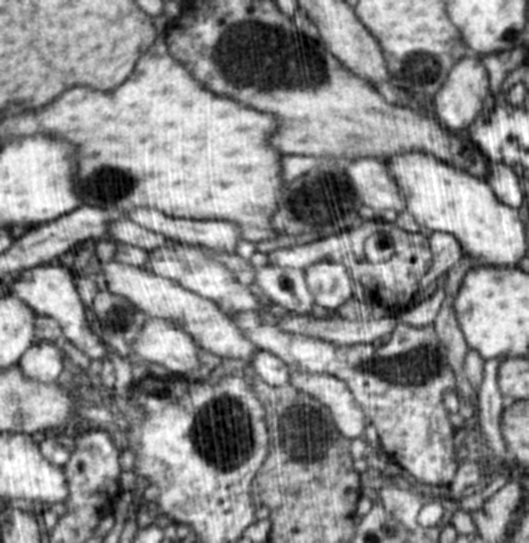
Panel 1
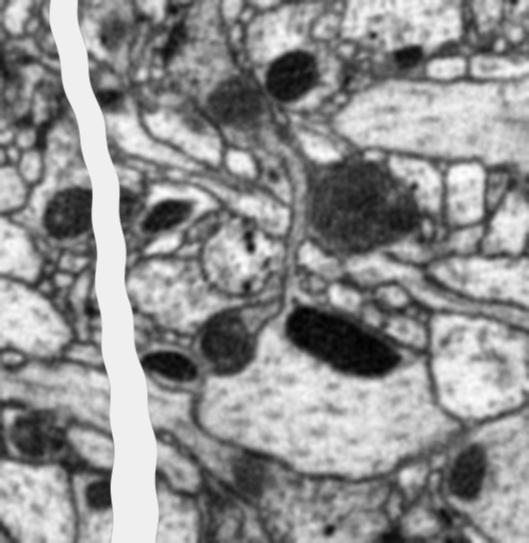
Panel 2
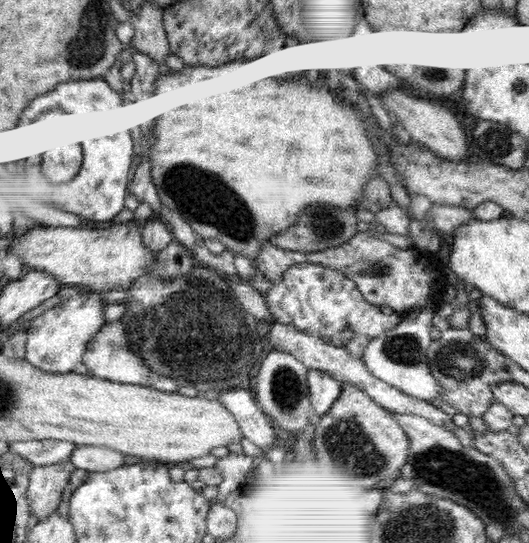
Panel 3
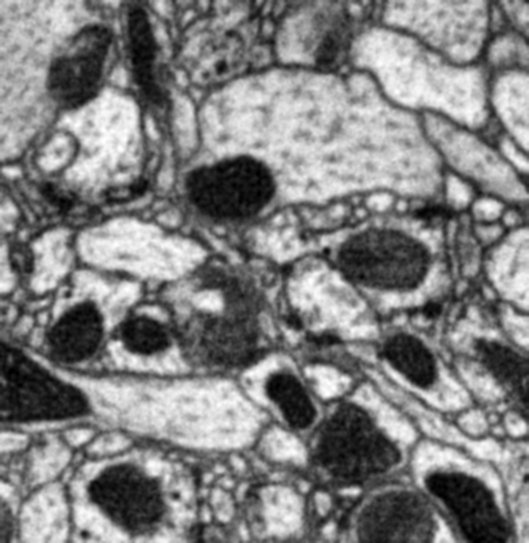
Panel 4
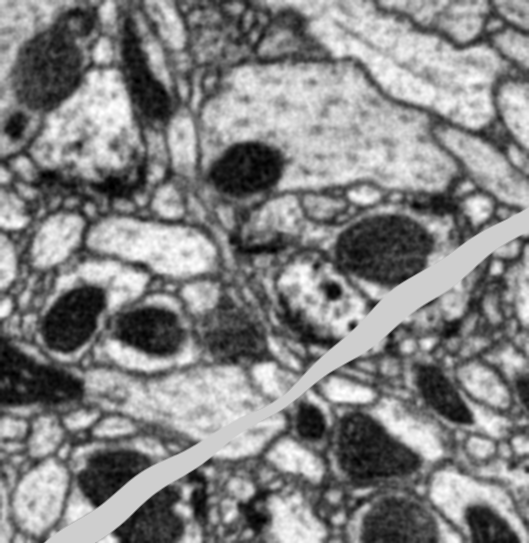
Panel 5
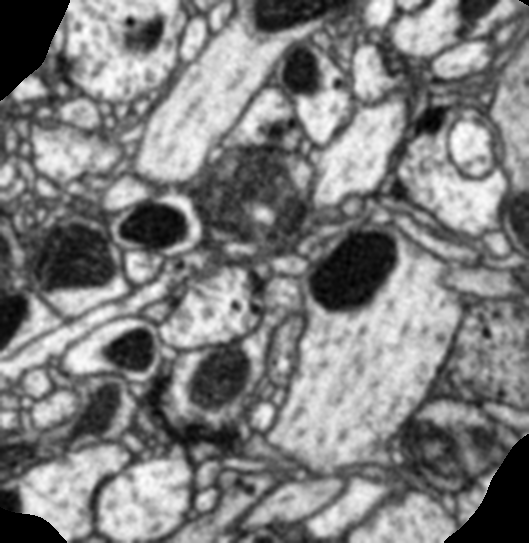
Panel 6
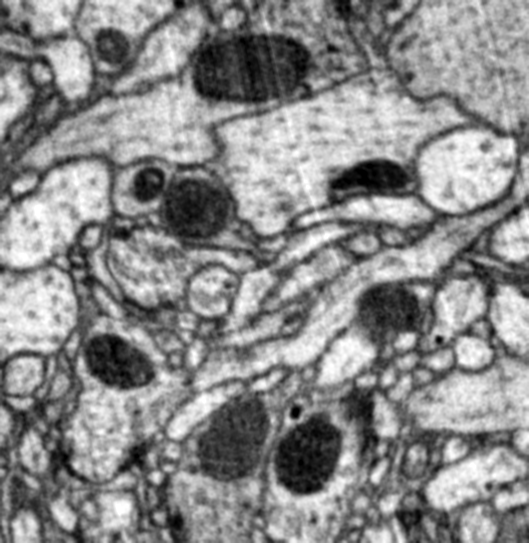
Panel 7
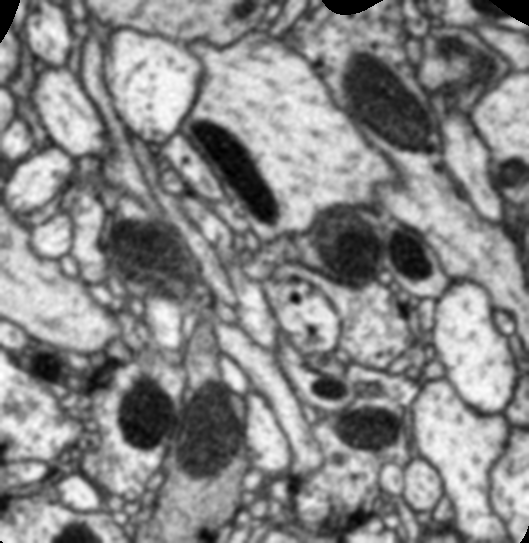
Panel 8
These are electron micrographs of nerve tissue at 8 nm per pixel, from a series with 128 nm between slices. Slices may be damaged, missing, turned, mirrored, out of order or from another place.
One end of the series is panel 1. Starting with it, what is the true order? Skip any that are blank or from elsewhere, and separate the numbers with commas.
1, 7, 8, 2, 3, 6, 4, 5

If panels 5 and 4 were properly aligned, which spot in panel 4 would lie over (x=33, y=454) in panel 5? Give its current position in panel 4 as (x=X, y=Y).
(x=42, y=467)

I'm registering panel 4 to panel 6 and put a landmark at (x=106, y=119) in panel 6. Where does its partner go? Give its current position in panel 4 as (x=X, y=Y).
(x=210, y=484)

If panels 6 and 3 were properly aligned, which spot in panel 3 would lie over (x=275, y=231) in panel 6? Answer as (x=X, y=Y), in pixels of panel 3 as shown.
(x=229, y=295)

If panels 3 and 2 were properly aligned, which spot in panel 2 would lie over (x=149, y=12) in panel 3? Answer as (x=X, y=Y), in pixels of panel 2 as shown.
(x=417, y=515)

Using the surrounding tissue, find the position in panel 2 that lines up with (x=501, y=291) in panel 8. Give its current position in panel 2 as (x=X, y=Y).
(x=36, y=386)

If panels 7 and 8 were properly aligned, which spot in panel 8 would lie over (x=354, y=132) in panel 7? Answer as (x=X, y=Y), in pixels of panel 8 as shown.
(x=249, y=102)

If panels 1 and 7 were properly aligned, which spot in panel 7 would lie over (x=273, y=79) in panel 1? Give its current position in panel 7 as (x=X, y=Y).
(x=255, y=86)

